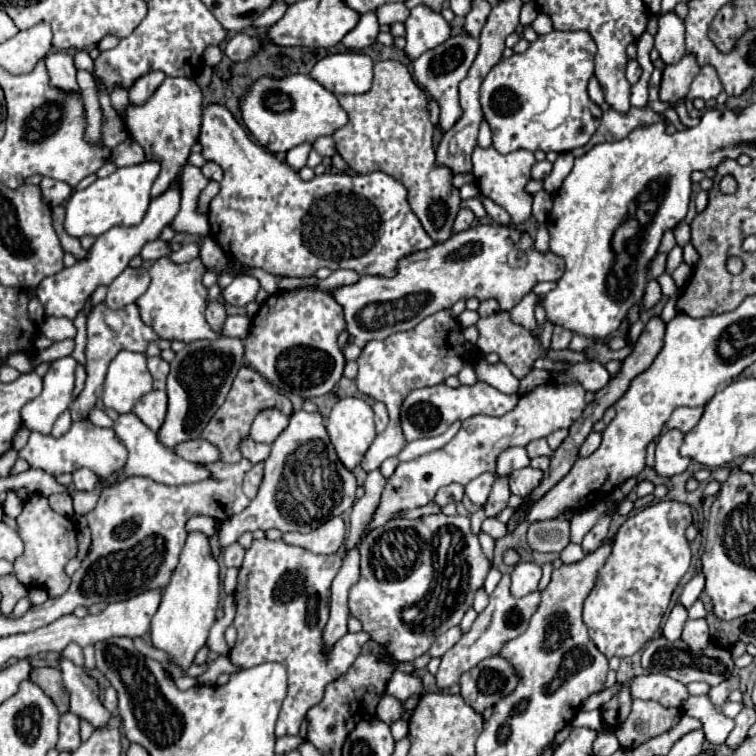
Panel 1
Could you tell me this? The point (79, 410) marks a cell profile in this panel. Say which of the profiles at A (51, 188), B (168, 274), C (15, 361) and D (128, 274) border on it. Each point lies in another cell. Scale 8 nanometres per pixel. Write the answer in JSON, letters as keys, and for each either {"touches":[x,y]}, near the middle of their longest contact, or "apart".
{"A":"apart","B":{"touches":[145,322]},"C":"apart","D":{"touches":[118,308]}}

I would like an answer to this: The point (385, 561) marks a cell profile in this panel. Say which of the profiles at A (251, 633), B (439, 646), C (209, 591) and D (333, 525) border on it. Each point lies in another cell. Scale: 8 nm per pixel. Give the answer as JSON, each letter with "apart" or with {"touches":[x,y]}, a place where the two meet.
{"A":{"touches":[367,633]},"B":{"touches":[440,634]},"C":"apart","D":"apart"}

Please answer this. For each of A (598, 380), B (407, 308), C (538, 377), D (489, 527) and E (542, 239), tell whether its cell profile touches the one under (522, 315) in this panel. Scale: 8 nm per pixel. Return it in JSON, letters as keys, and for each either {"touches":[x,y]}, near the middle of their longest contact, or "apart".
{"A":"apart","B":{"touches":[520,300]},"C":"apart","D":"apart","E":"apart"}

